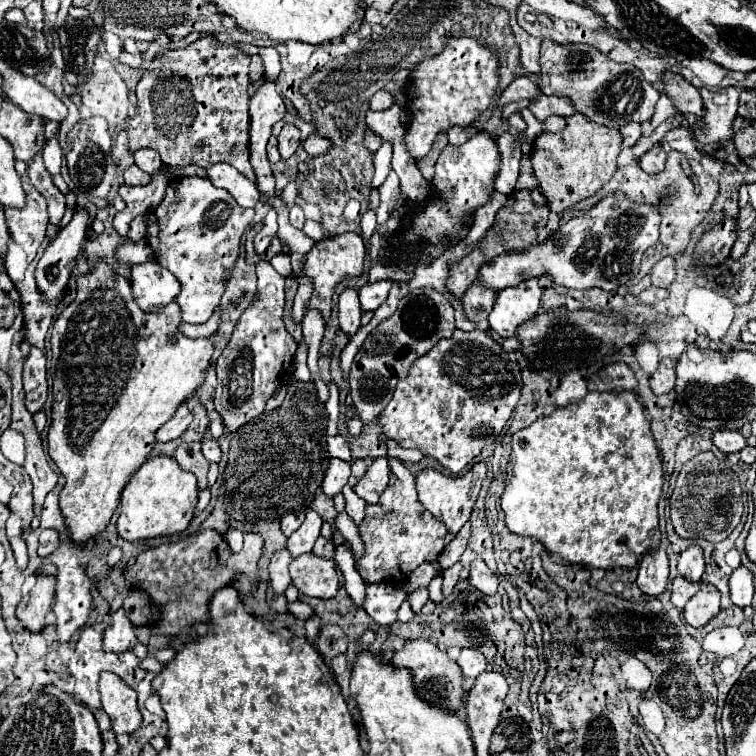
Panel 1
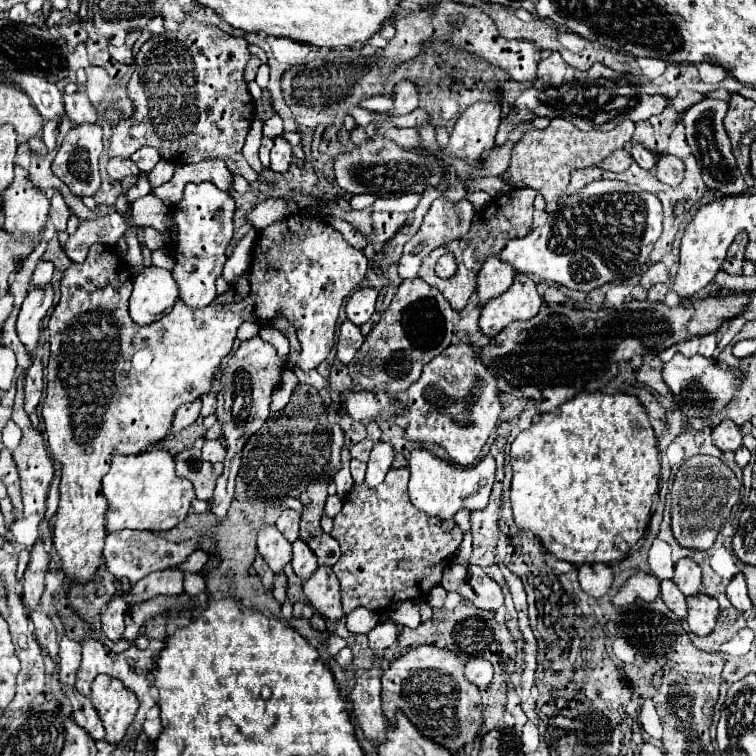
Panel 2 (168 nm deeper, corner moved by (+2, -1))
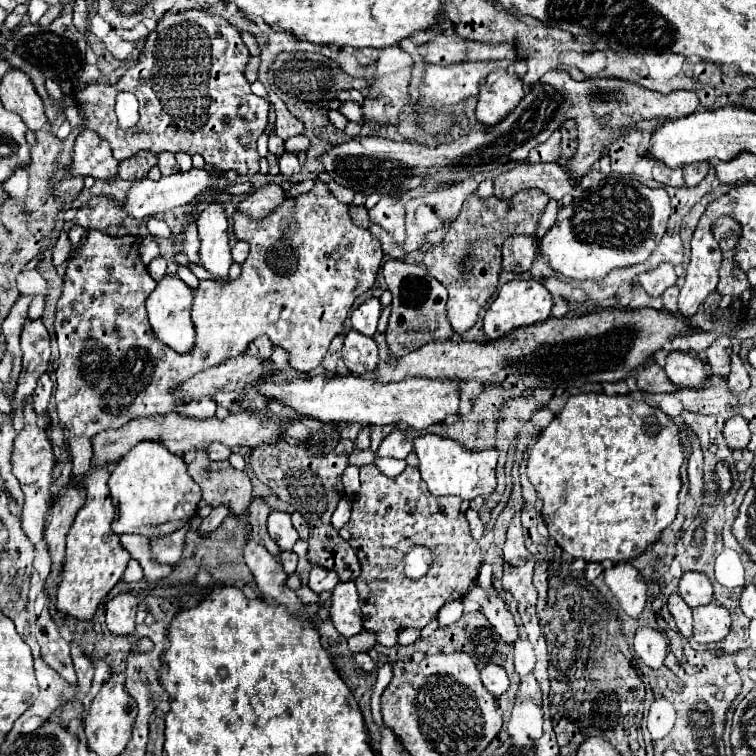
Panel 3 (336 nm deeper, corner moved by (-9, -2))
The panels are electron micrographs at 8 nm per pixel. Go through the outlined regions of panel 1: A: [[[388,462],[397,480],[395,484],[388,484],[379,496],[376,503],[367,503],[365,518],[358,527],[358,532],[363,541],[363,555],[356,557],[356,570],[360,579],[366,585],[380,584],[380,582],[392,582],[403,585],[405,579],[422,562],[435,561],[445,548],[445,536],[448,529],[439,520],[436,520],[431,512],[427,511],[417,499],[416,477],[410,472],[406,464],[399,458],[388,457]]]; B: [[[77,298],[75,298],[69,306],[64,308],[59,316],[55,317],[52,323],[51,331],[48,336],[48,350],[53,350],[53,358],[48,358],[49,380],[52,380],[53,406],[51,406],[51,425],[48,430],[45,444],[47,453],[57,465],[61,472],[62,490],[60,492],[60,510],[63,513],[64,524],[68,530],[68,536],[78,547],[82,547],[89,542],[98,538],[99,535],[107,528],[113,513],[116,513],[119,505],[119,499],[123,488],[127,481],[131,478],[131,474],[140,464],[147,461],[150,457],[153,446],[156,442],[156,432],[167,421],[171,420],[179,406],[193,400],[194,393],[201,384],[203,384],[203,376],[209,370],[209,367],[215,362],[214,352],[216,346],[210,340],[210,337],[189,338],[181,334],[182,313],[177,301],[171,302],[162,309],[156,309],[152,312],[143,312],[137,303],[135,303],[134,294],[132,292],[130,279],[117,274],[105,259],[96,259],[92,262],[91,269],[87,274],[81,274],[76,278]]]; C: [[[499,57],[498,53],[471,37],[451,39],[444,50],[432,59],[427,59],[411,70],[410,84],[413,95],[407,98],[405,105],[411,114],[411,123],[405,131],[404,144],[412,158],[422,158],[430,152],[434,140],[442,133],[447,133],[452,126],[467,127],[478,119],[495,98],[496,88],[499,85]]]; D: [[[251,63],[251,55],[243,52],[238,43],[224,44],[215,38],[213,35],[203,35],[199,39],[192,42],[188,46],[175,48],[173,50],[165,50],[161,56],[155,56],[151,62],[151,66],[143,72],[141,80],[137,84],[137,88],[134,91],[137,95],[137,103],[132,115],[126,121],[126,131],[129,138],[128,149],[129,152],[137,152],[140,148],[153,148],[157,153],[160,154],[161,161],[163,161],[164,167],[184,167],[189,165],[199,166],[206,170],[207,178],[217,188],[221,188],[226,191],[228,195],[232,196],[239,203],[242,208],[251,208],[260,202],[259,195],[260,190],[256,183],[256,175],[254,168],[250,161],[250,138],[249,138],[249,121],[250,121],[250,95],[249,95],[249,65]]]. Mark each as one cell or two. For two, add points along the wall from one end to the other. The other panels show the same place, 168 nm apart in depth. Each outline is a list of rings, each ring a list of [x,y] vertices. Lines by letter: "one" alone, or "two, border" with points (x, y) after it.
A: one
B: one
C: one
D: two, border (205, 169), (212, 163), (226, 162), (255, 183)

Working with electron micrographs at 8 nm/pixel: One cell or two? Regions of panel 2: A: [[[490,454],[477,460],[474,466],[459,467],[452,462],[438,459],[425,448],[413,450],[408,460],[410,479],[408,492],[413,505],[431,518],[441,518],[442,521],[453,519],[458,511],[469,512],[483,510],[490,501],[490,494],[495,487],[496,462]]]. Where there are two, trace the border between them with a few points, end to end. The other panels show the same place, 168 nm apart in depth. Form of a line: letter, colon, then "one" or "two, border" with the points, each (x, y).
A: one

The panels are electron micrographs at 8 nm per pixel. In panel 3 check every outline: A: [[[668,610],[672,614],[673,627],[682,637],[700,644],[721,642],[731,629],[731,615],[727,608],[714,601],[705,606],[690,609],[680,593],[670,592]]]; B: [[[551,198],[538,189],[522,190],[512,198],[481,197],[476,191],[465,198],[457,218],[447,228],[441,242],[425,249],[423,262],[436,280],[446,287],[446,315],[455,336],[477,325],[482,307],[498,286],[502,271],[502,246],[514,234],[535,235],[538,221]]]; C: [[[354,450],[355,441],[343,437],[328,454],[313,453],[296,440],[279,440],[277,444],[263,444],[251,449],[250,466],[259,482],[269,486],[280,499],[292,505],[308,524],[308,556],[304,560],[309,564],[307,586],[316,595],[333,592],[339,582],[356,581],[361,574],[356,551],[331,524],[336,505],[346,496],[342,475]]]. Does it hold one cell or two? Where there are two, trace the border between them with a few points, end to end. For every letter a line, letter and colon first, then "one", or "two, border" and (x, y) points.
A: two, border (692, 609), (692, 624), (692, 638)
B: one
C: two, border (309, 566), (317, 564), (331, 570), (340, 581)

